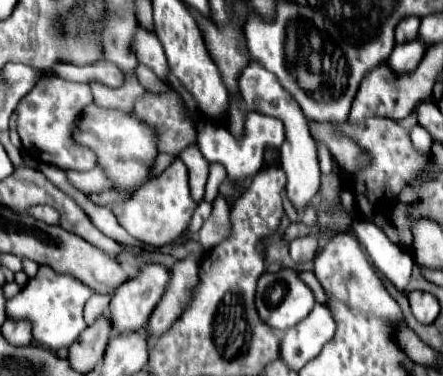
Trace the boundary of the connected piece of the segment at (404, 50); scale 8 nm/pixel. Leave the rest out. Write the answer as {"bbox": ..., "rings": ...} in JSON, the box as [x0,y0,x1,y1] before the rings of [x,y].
{"bbox":[389,38,427,72],"rings":[[[417,38],[413,42],[407,42],[407,44],[401,44],[401,46],[395,46],[393,54],[389,56],[389,66],[397,72],[413,72],[419,62],[423,60],[427,52],[427,42]]]}

